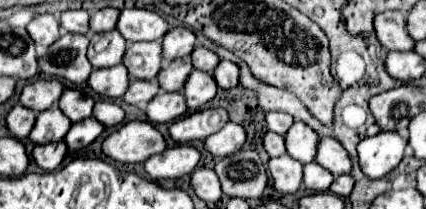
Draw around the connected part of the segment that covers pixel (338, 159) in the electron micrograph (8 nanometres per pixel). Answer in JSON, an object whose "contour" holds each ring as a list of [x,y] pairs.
{"contour":[[[320,138],[314,162],[318,162],[322,168],[330,170],[334,176],[350,174],[350,170],[352,170],[352,162],[350,162],[346,150],[334,138]]]}

